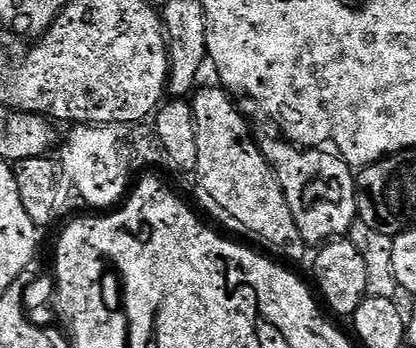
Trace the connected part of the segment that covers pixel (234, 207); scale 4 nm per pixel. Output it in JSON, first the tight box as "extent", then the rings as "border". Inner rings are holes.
{"extent":[190,88,309,261],"border":[[[196,88],[190,98],[191,118],[195,120],[195,150],[197,163],[194,172],[199,173],[199,185],[207,197],[219,209],[224,209],[239,225],[280,249],[286,260],[299,261],[309,252],[308,246],[293,223],[289,203],[283,195],[283,188],[264,150],[255,146],[247,121],[235,110],[228,90]]]}

